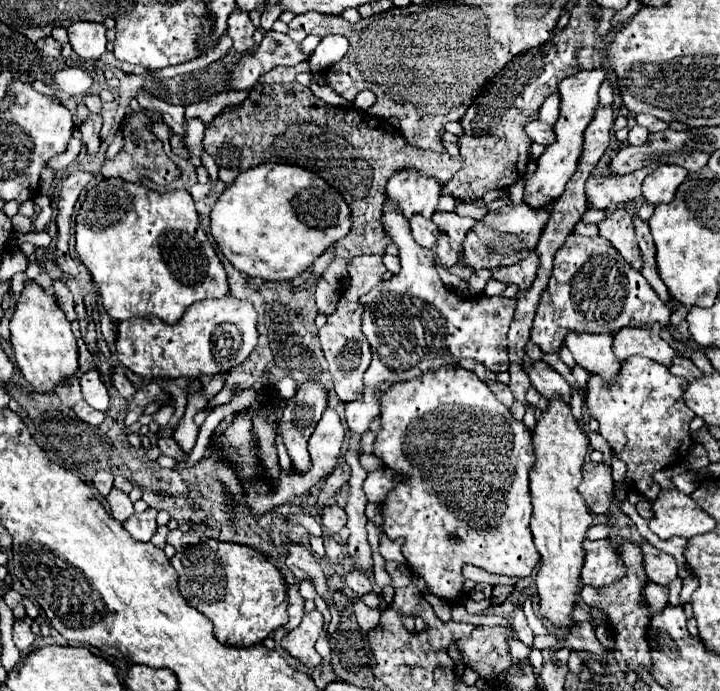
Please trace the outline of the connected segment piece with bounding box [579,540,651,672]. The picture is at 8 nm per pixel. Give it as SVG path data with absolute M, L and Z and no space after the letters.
M623 540L621 544L617 544L617 552L627 568L625 576L615 580L611 586L607 588L595 588L595 590L587 590L587 586L581 588L579 596L581 600L587 604L587 606L601 606L607 616L609 616L609 622L611 622L611 628L615 632L615 648L619 650L617 654L617 662L621 666L621 670L639 670L639 666L643 668L649 668L651 664L651 658L647 656L647 640L645 640L645 628L647 628L647 620L649 620L649 610L647 608L641 608L643 604L643 598L639 596L643 584L647 584L647 574L643 572L643 566L641 566L641 552L639 552L639 546L637 544L631 544L627 540Z

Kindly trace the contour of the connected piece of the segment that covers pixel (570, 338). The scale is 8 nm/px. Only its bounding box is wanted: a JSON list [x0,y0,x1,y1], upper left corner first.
[565,332,621,380]

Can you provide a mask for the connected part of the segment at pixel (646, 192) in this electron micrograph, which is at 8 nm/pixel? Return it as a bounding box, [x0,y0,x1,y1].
[643,164,687,204]

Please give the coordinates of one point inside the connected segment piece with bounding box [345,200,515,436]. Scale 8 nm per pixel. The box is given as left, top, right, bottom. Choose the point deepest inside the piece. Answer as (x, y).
(414, 324)

